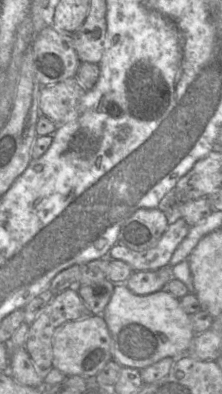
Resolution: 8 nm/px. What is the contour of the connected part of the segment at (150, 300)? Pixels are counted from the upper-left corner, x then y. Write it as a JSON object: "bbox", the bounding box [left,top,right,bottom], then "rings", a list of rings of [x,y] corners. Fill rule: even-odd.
{"bbox":[102,283,195,370],"rings":[[[125,283],[115,284],[112,297],[102,316],[112,337],[113,360],[122,367],[141,370],[166,357],[178,358],[187,353],[195,336],[190,315],[183,310],[180,300],[165,289],[149,295],[136,295],[129,290]]]}

